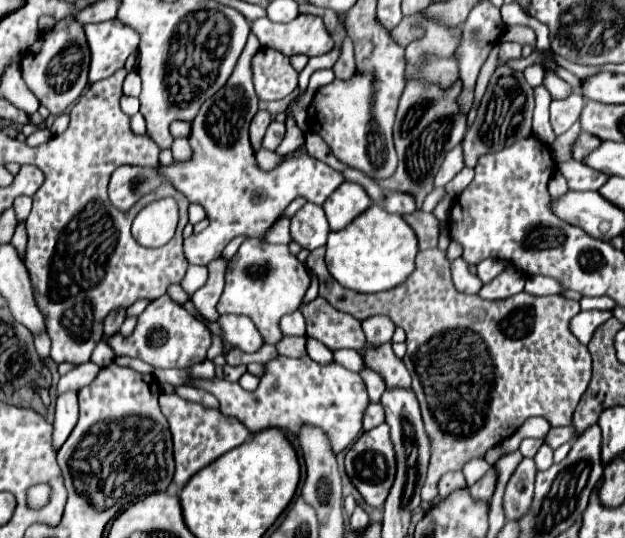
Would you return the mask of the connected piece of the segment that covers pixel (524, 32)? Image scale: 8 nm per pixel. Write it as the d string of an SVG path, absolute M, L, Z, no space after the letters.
M512 25L505 28L499 43L516 41L521 45L529 44L533 50L537 49L535 32L526 26Z

